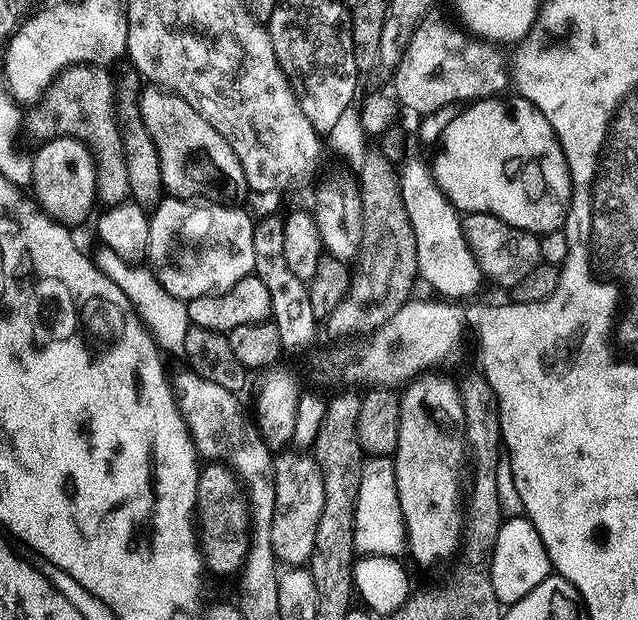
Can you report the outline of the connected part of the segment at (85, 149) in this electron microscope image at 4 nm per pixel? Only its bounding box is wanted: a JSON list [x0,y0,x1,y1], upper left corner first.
[31,135,98,229]

